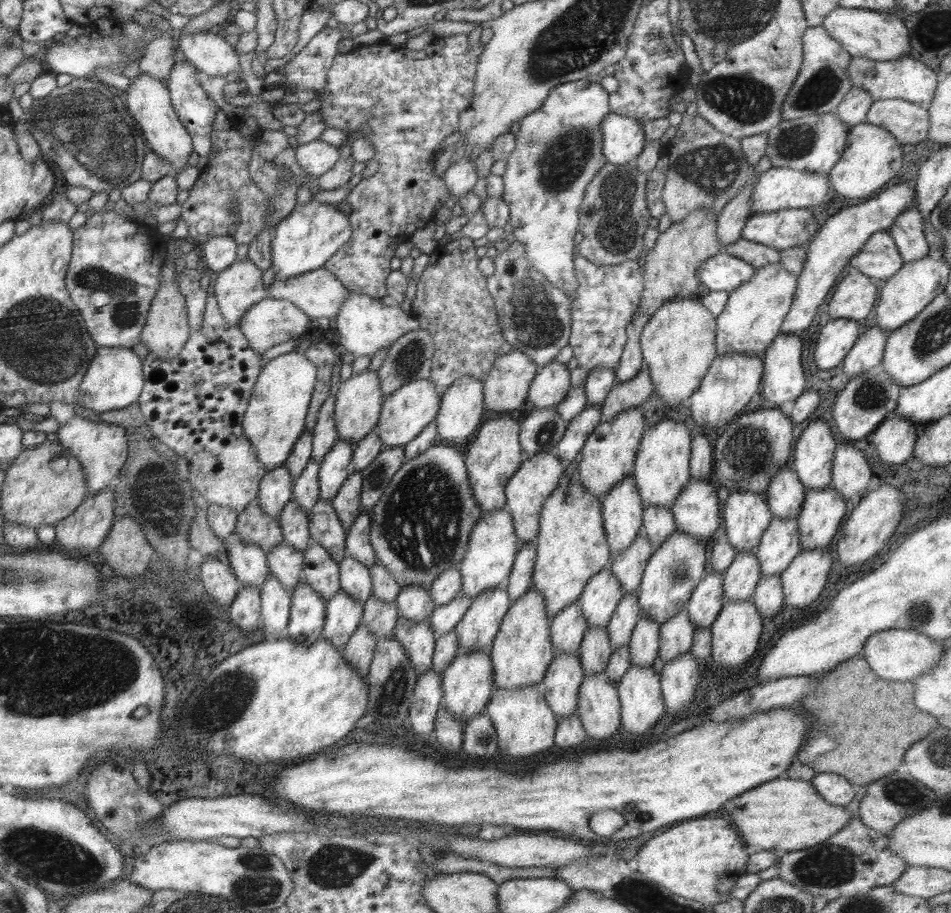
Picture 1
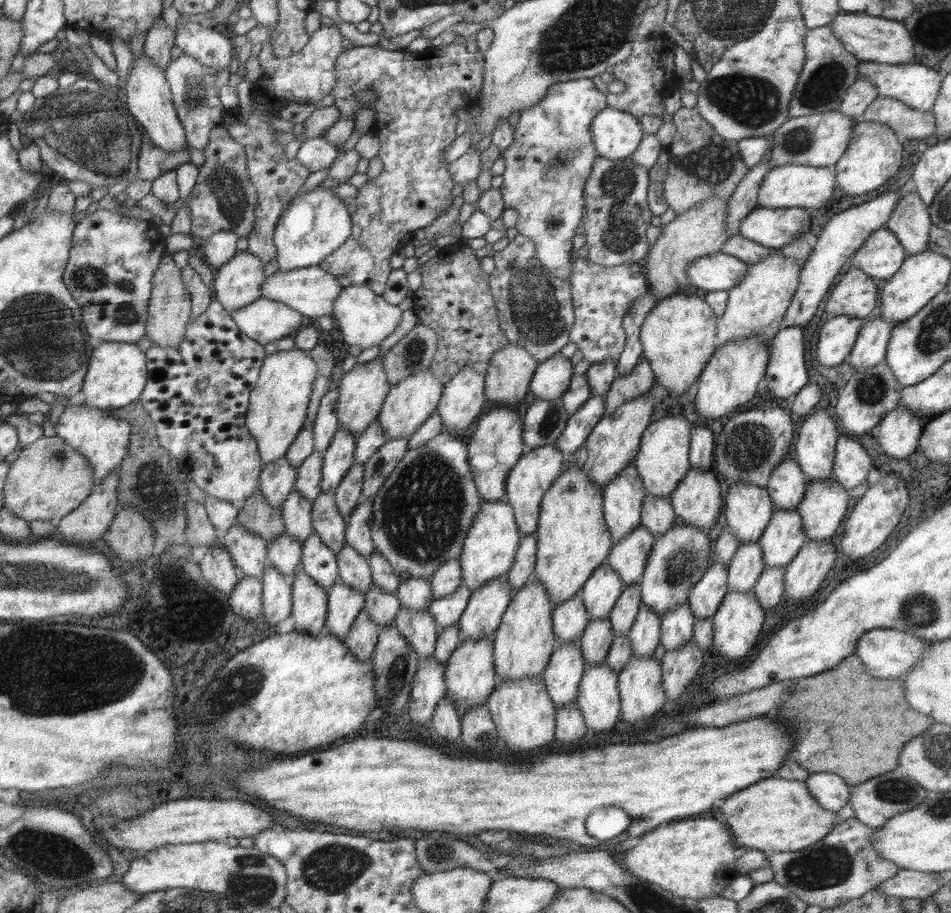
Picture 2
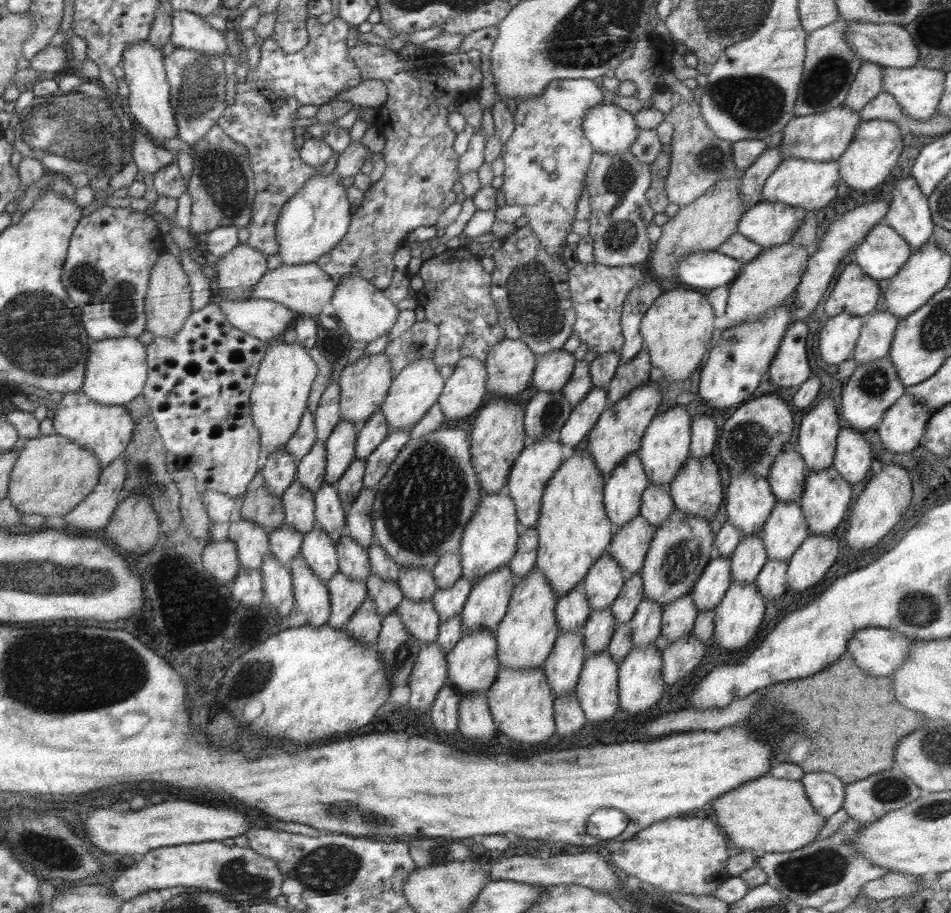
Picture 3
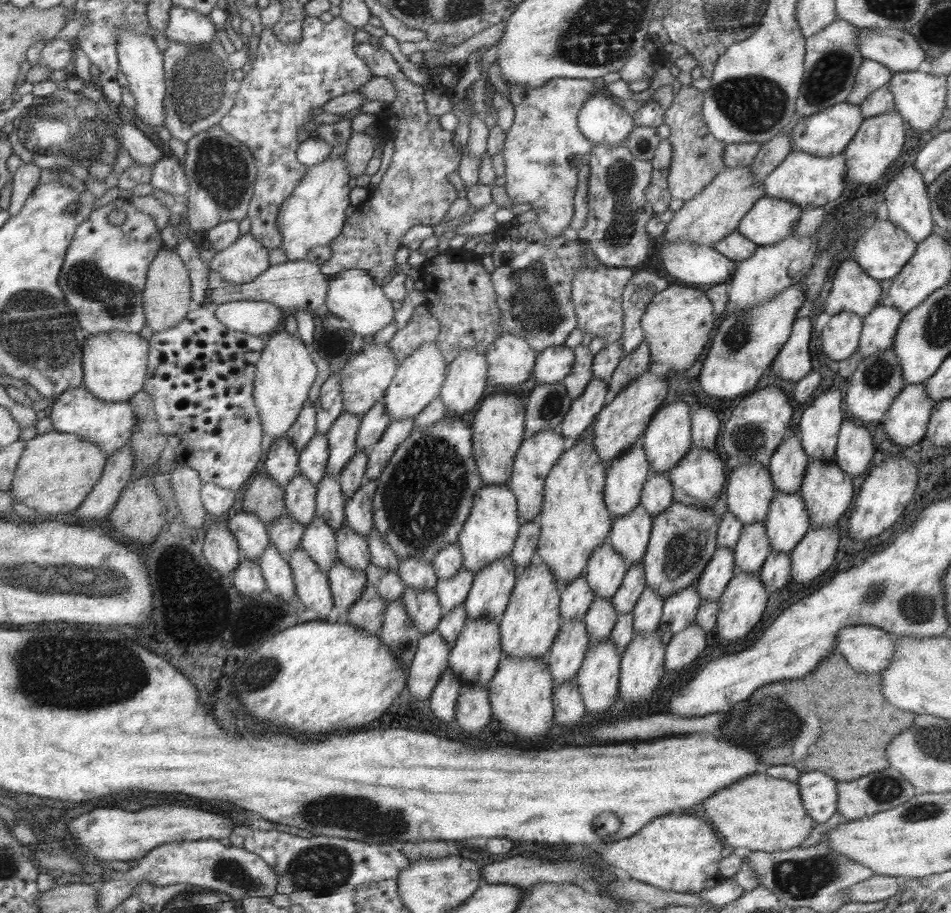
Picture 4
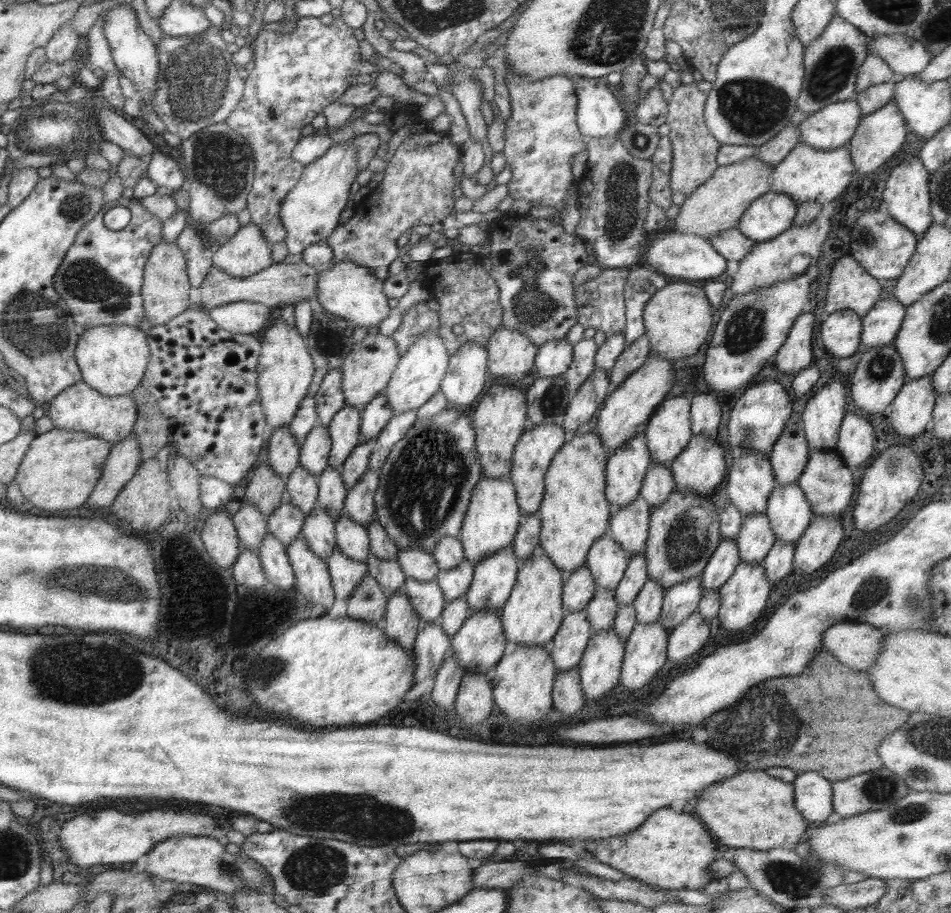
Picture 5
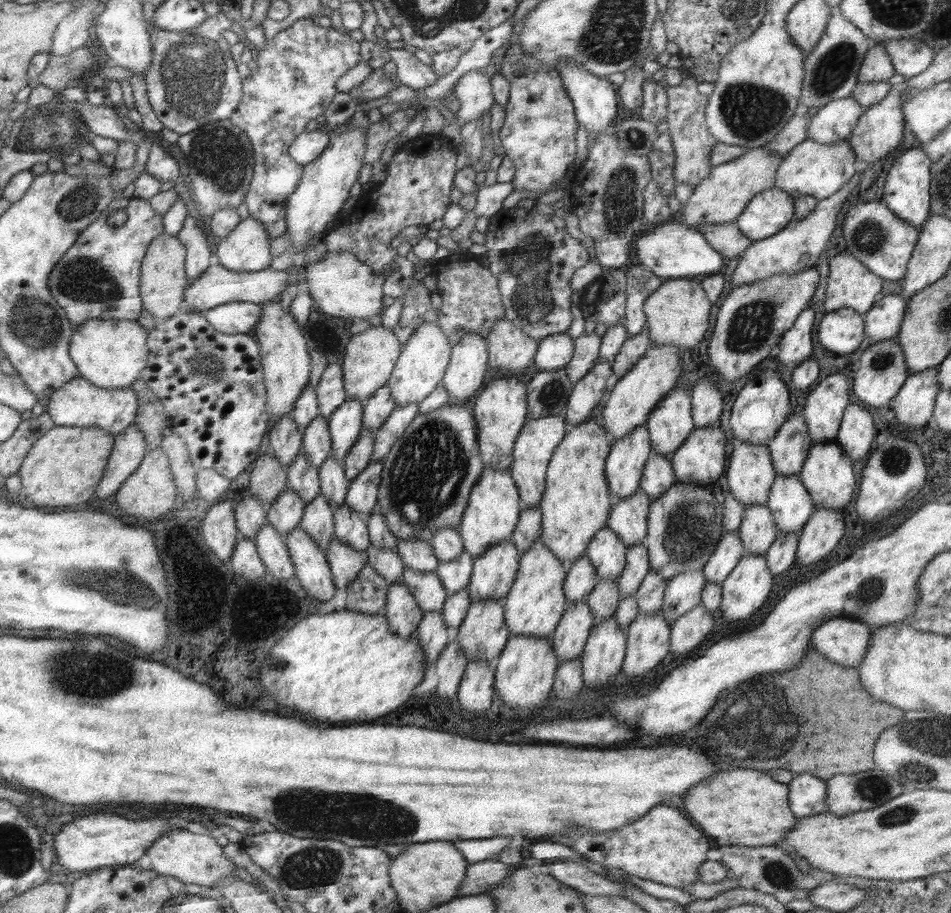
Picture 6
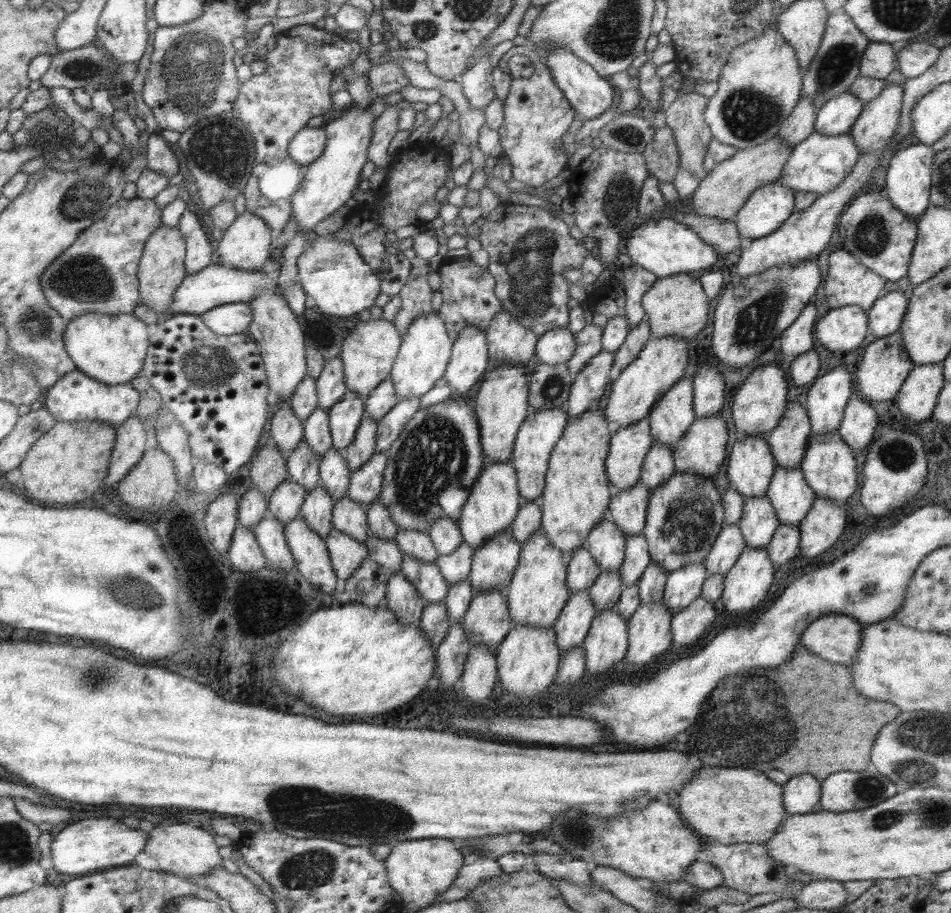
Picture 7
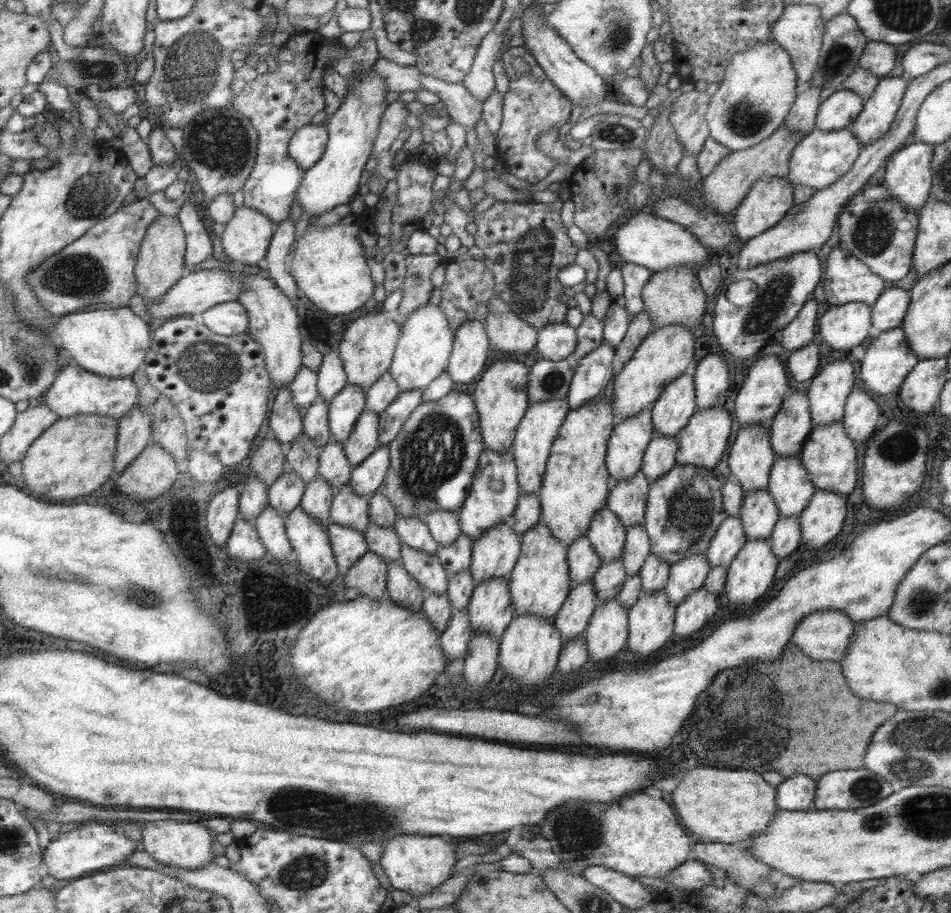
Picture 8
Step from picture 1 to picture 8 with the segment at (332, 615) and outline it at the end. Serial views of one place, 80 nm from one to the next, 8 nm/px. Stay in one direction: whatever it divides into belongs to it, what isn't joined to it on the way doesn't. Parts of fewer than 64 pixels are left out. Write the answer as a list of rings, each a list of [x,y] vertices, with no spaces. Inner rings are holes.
[[[331,521],[327,527],[327,537],[331,543],[333,558],[340,578],[368,551],[366,540],[361,532],[339,526]]]

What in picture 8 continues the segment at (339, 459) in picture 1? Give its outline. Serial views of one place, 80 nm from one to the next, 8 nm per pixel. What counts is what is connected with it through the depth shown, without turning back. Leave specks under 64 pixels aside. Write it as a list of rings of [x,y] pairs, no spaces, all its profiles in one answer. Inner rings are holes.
[[[345,383],[328,402],[328,429],[337,442],[349,436],[358,416],[365,410],[364,392],[360,386]]]

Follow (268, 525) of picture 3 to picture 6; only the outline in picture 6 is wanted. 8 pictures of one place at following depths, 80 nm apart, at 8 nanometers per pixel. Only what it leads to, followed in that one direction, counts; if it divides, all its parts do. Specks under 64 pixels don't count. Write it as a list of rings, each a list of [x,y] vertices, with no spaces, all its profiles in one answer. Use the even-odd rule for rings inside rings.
[[[268,452],[264,455],[259,453],[249,471],[248,493],[253,494],[267,508],[285,490],[286,469],[280,467],[278,458]]]

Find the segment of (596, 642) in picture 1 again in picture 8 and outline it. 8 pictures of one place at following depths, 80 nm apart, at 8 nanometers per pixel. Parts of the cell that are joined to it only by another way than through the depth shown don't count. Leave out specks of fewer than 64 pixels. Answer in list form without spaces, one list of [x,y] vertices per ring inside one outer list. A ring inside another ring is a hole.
[[[620,558],[611,562],[601,562],[599,570],[591,580],[597,603],[615,597],[627,575]]]

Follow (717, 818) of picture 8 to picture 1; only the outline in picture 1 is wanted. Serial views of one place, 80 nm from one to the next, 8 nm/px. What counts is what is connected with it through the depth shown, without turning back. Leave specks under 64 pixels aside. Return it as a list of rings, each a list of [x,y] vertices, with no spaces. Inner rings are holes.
[[[771,780],[771,782],[763,782],[763,786],[757,786],[755,790],[747,790],[747,794],[739,794],[737,798],[731,798],[723,804],[723,808],[729,814],[729,820],[733,822],[732,826],[743,836],[743,840],[747,844],[755,844],[763,850],[778,851],[779,853],[791,852],[793,850],[803,850],[810,846],[815,846],[819,842],[827,840],[842,828],[851,817],[857,816],[857,813],[850,814],[845,810],[845,806],[837,806],[836,804],[827,804],[812,787],[810,781],[803,780]]]

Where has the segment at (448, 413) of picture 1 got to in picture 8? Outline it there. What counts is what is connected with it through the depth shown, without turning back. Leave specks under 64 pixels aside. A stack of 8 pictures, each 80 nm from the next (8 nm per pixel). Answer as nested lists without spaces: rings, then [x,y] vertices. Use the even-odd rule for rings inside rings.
[[[464,320],[454,332],[452,349],[446,366],[454,388],[469,384],[485,370],[489,343],[484,323],[478,320]]]

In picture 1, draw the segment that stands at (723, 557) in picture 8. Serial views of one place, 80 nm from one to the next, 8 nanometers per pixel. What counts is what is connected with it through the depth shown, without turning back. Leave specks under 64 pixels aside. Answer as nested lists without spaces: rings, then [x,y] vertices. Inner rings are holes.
[[[711,571],[691,591],[685,610],[695,628],[710,628],[724,601],[724,573]]]

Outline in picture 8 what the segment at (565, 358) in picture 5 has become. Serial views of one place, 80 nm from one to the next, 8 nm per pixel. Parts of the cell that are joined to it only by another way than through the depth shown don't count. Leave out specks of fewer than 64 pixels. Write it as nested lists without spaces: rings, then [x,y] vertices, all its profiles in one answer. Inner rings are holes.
[[[565,321],[550,322],[537,331],[536,348],[541,357],[560,361],[575,350],[576,328]]]

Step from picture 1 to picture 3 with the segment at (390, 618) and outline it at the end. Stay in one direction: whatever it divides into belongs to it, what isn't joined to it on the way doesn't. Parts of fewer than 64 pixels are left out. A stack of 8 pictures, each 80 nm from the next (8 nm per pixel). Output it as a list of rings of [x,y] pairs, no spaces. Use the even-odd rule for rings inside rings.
[[[371,573],[366,577],[366,591],[373,599],[377,614],[382,618],[391,611],[395,611],[399,601],[404,597],[399,585],[392,580],[379,578]]]

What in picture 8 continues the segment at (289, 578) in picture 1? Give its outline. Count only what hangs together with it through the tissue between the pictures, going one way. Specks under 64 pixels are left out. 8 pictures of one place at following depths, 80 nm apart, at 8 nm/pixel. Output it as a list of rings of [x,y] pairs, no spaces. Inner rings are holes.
[[[289,468],[285,469],[269,488],[266,488],[268,507],[283,516],[299,506],[306,484]]]

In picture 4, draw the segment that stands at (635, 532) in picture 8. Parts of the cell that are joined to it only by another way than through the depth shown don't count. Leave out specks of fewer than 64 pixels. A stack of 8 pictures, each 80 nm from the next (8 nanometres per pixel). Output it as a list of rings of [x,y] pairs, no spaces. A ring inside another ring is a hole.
[[[641,563],[628,566],[619,588],[610,598],[619,615],[629,612],[646,587],[644,569]]]

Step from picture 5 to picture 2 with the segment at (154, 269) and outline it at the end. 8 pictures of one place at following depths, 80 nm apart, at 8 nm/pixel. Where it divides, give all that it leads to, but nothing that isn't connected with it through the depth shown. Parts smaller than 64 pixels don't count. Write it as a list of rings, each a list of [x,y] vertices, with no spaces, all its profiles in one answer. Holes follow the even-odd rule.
[[[164,254],[153,271],[150,294],[144,335],[150,338],[152,344],[176,347],[183,338],[187,321],[190,319],[191,302],[181,278],[180,268],[174,263],[170,254]]]

